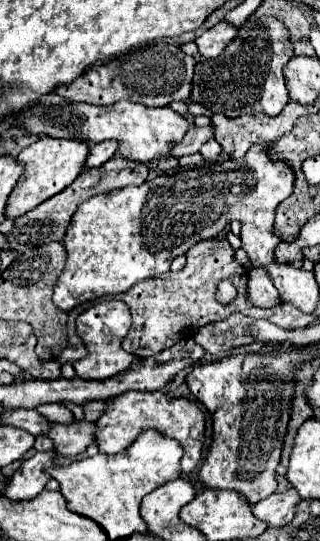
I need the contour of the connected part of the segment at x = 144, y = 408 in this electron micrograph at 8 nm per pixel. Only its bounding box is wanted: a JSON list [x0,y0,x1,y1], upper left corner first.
[95,391,205,473]

